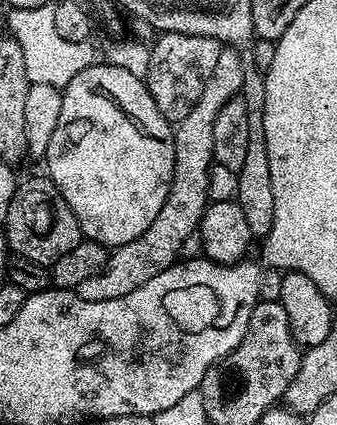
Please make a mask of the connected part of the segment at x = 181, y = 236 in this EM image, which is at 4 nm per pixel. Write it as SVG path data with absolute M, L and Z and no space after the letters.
M224 46L221 57L217 57L217 62L213 64L213 73L209 73L209 81L205 81L205 89L201 89L201 97L197 97L197 105L189 109L189 117L174 124L175 164L169 197L165 205L161 205L161 213L153 217L153 225L149 225L149 229L145 229L141 237L114 248L107 256L107 264L96 276L88 277L74 287L75 294L85 301L113 301L113 297L125 297L125 293L141 289L145 281L153 281L157 273L172 267L180 258L179 250L182 249L183 242L198 232L203 211L209 202L207 189L215 157L213 121L217 113L221 113L221 109L241 92L243 60L244 56L236 48Z

